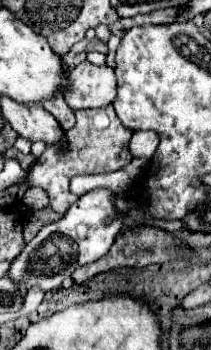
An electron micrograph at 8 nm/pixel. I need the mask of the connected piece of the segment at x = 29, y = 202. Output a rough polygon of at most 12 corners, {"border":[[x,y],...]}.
{"border":[[28,188],[22,202],[30,210],[46,208],[48,194],[42,188]]}

